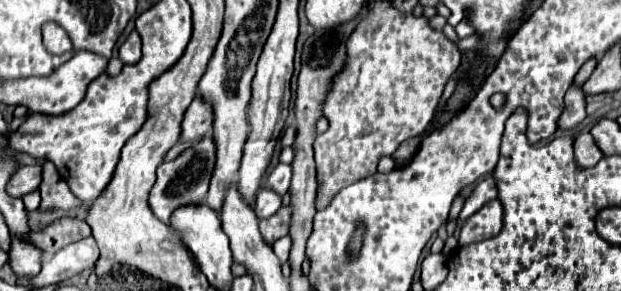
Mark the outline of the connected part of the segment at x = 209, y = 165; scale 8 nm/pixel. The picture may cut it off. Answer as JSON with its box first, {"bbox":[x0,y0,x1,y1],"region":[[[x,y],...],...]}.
{"bbox":[148,135,216,225],"region":[[[204,135],[204,139],[200,139],[196,145],[192,145],[192,149],[186,149],[184,153],[180,153],[180,157],[176,157],[174,161],[160,164],[156,171],[156,182],[148,197],[152,213],[162,223],[170,225],[170,217],[172,217],[174,209],[184,207],[184,205],[204,203],[208,187],[210,187],[214,163],[216,163],[214,139],[212,139],[212,135]]]}

